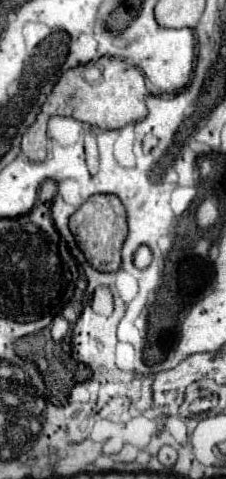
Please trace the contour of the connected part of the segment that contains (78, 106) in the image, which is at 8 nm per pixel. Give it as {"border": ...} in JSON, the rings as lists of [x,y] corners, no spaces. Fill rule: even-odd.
{"border":[[[102,57],[96,63],[88,65],[78,65],[74,69],[68,69],[52,93],[46,97],[42,105],[42,113],[30,125],[30,129],[22,135],[22,153],[30,161],[44,161],[46,157],[46,123],[54,115],[64,115],[64,117],[74,117],[80,119],[92,127],[98,129],[122,129],[128,123],[140,121],[146,117],[146,83],[144,83],[144,73],[116,57]]]}

